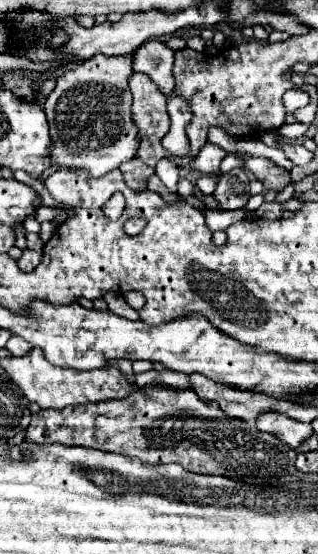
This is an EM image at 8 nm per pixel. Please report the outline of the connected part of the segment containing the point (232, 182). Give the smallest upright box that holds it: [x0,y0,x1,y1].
[214,168,250,210]

